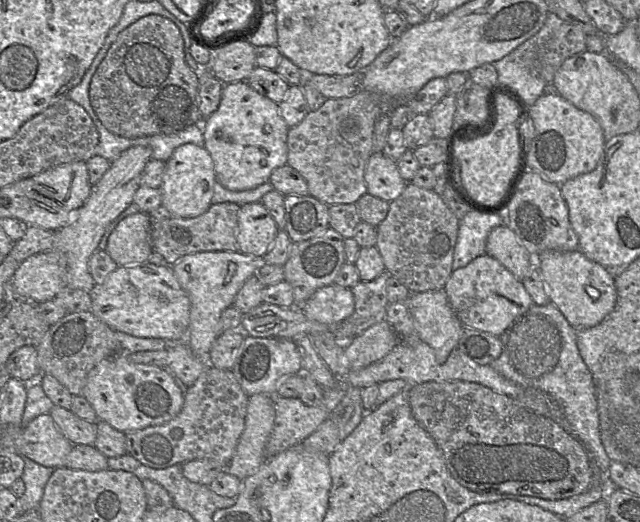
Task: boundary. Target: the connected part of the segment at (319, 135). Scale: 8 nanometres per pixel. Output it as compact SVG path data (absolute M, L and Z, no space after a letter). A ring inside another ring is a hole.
M446 78L428 81L416 94L398 100L387 100L379 93L360 90L350 97L328 98L323 105L310 111L287 136L287 165L297 170L307 182L309 195L328 206L349 204L367 193L365 168L373 153L373 132L376 121L397 104L408 105L416 114L429 114L448 94Z

